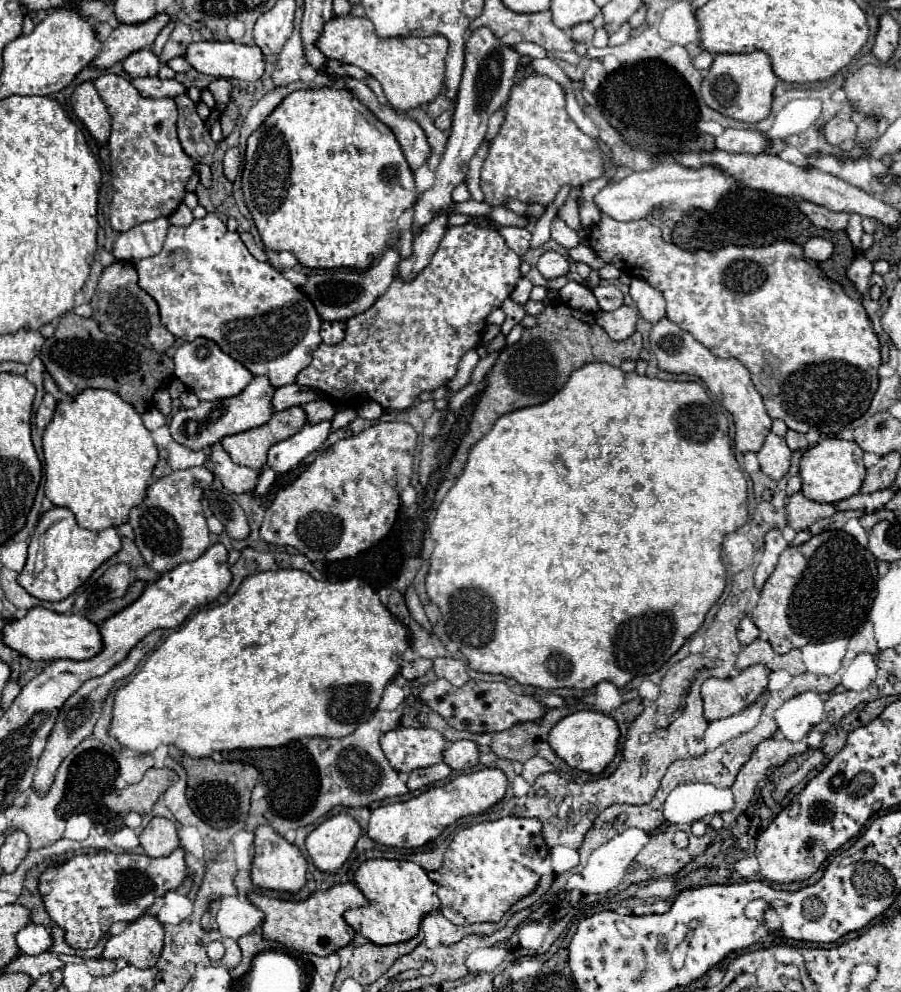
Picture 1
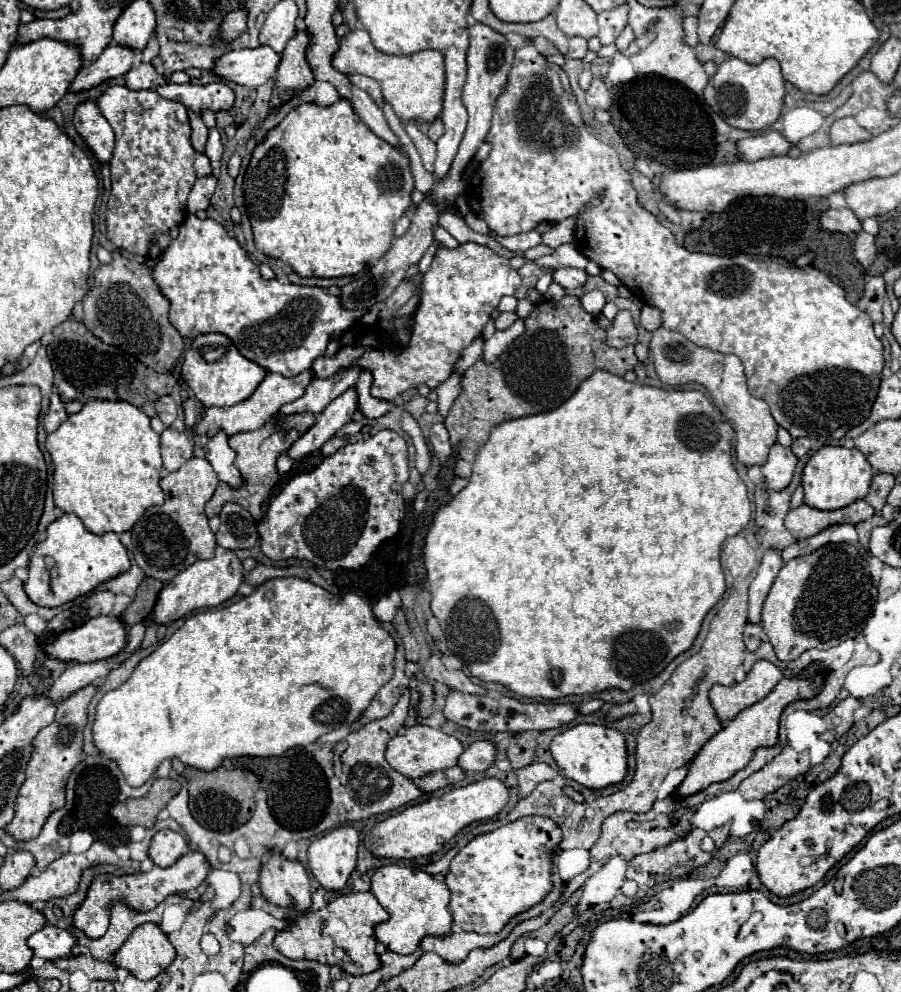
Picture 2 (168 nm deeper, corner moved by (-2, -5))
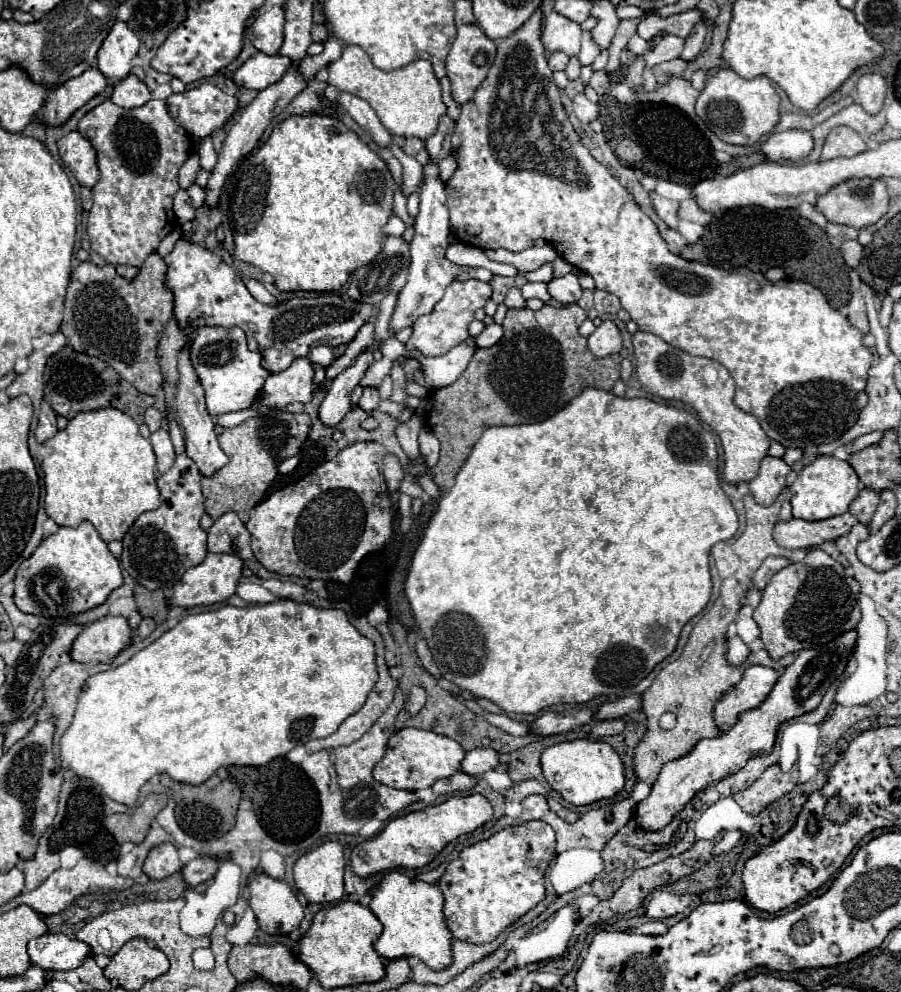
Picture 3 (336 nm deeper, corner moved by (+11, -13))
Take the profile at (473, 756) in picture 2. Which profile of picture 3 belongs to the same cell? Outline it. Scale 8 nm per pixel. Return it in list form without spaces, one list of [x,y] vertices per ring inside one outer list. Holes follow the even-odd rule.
[[[476,748],[466,754],[462,770],[470,776],[482,776],[488,770],[494,770],[500,764],[500,754],[492,748]]]

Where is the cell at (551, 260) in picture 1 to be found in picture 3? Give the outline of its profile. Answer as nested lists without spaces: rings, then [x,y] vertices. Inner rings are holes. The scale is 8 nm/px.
[[[572,272],[562,278],[552,278],[548,282],[548,292],[550,292],[552,300],[558,304],[572,304],[572,302],[578,302],[582,296],[578,276]]]

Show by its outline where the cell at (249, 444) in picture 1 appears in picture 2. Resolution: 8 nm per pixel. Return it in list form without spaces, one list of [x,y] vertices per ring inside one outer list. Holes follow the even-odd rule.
[[[301,412],[301,414],[291,414],[291,416],[285,416],[285,414],[275,414],[263,428],[255,430],[255,432],[239,432],[235,436],[229,438],[229,446],[235,450],[237,458],[235,458],[235,466],[239,468],[245,484],[243,488],[227,488],[225,484],[219,484],[215,494],[211,496],[211,500],[205,504],[205,514],[209,518],[217,516],[221,512],[221,506],[225,502],[237,502],[241,504],[255,520],[261,520],[263,516],[263,510],[261,510],[261,504],[265,502],[265,498],[269,496],[271,488],[277,484],[279,480],[279,474],[275,470],[275,462],[277,458],[287,452],[287,448],[297,440],[301,438],[315,422],[315,416],[311,412]]]

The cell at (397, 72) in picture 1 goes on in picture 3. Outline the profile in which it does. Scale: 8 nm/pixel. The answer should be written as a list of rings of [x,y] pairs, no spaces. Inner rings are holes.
[[[346,46],[342,58],[328,66],[328,74],[328,84],[336,86],[340,92],[350,92],[362,100],[368,100],[384,128],[394,136],[416,136],[420,140],[428,140],[436,132],[438,120],[446,114],[442,88],[428,60],[416,60],[404,68],[384,72],[370,62],[362,48]]]

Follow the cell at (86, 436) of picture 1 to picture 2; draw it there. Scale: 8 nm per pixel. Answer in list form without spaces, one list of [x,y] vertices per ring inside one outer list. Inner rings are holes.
[[[89,400],[81,412],[77,414],[71,414],[53,434],[47,436],[47,442],[45,442],[45,448],[49,450],[51,454],[51,460],[53,460],[53,466],[55,466],[55,472],[53,472],[53,498],[55,498],[55,506],[61,508],[63,512],[71,512],[71,514],[77,514],[81,518],[81,522],[85,524],[85,528],[93,534],[105,534],[105,532],[127,532],[133,528],[133,524],[143,516],[143,512],[149,508],[149,506],[155,506],[155,504],[163,504],[163,492],[159,488],[159,480],[161,480],[161,454],[159,454],[159,434],[155,434],[149,426],[149,418],[139,410],[135,408],[133,404],[129,402],[111,402],[111,400]]]

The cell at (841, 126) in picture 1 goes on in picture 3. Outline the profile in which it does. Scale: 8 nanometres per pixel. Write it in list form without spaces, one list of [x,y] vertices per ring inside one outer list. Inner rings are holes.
[[[836,126],[826,138],[826,144],[822,150],[822,160],[832,160],[832,158],[840,158],[840,156],[848,158],[848,156],[856,156],[864,150],[868,150],[868,146],[858,132],[854,132],[848,126]]]

